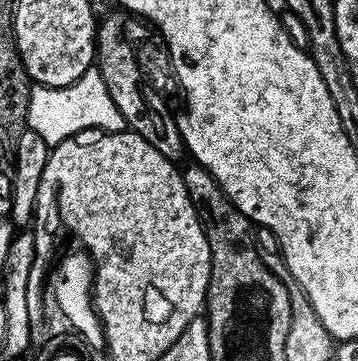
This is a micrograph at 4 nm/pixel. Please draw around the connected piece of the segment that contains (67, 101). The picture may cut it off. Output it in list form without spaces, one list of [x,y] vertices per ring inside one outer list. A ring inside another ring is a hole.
[[[97,67],[86,70],[71,86],[47,87],[34,84],[30,93],[28,130],[36,132],[49,147],[70,139],[77,132],[101,130],[121,132],[128,128],[121,111],[113,104]]]

